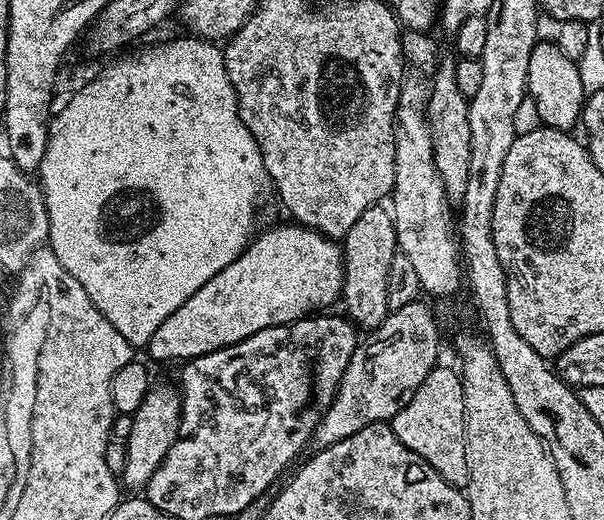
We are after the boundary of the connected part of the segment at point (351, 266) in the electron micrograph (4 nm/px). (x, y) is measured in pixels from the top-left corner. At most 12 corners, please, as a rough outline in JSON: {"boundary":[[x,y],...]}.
{"boundary":[[365,210],[342,240],[341,302],[350,322],[378,327],[391,312],[398,254],[393,214]]}

